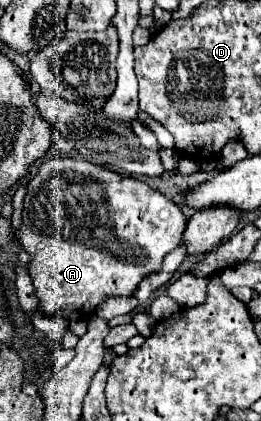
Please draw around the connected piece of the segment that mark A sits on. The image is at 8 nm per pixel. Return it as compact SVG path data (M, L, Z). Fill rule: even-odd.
M52 158L38 168L38 174L28 184L22 224L16 230L16 238L32 256L30 276L40 300L38 310L74 322L88 320L96 306L104 302L104 296L132 296L140 280L146 274L158 272L164 256L182 242L184 228L186 216L182 208L166 200L146 182L116 174L86 160ZM108 208L114 218L114 236L120 242L108 240Z

